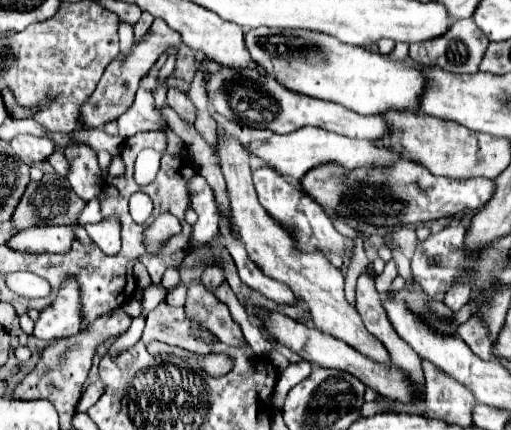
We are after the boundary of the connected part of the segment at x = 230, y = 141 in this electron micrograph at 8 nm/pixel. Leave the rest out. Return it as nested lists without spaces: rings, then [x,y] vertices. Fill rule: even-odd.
[[[219,134],[217,156],[219,156],[221,170],[223,170],[223,176],[227,182],[233,222],[249,252],[249,258],[267,276],[271,276],[279,282],[285,282],[293,290],[295,296],[301,296],[305,300],[305,304],[309,306],[309,310],[313,314],[313,322],[315,322],[317,330],[347,342],[357,352],[361,352],[363,356],[367,356],[375,362],[389,362],[391,358],[389,358],[385,346],[381,346],[381,342],[377,342],[377,338],[373,338],[373,334],[369,334],[365,330],[365,326],[361,326],[361,316],[345,300],[341,270],[331,266],[331,262],[323,254],[301,254],[301,250],[297,250],[293,246],[293,240],[289,238],[289,234],[281,226],[277,226],[277,222],[273,222],[273,218],[269,218],[265,208],[259,204],[253,182],[251,182],[251,164],[249,164],[251,158],[249,158],[249,152],[245,150],[245,146],[233,136]]]

